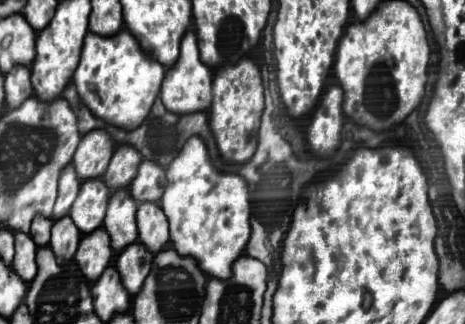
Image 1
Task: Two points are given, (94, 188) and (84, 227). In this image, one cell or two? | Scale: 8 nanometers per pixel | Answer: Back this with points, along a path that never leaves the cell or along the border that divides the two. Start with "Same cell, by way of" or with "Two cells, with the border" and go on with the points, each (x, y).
Same cell, by way of (79, 210)

